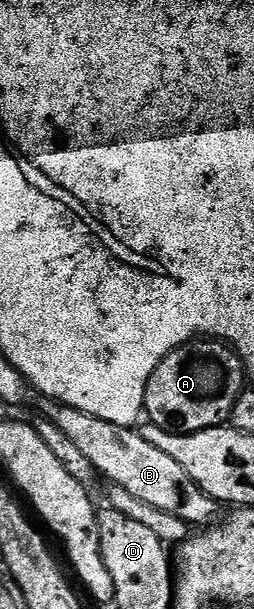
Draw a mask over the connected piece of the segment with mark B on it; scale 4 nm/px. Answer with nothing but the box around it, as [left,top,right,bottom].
[44,399,218,527]

